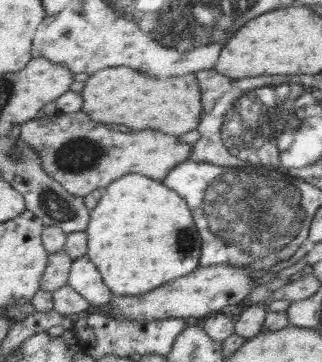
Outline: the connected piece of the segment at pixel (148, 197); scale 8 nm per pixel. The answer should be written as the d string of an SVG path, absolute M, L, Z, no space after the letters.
M140 173L127 174L118 178L117 181L111 182L110 186L104 188L102 196L97 203L96 207L89 211L90 220L86 228L87 234L87 255L88 259L96 265L96 269L100 272L100 276L103 278L104 284L110 290L110 293L118 296L122 295L140 295L145 294L158 288L160 284L168 282L168 280L174 280L175 278L180 278L180 276L186 276L190 274L194 269L200 266L200 237L197 232L195 222L192 220L192 213L188 210L186 202L182 200L182 197L174 190L170 190L169 186L164 185L161 181L156 181L153 178L148 178L146 175Z

